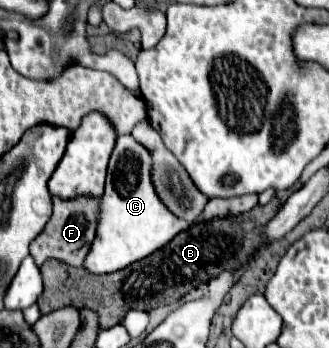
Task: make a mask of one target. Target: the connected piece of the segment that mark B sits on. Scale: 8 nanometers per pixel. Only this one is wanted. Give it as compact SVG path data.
M272 198L268 204L256 204L254 210L240 214L238 218L214 218L214 222L192 224L158 252L112 274L90 274L86 268L72 268L50 258L40 266L44 278L44 292L38 298L40 310L42 314L48 314L68 304L78 310L92 308L98 310L100 328L104 330L118 324L128 310L152 310L156 306L174 304L202 282L208 282L230 268L238 270L238 266L248 262L262 244L262 228L278 214L278 210L280 200Z

